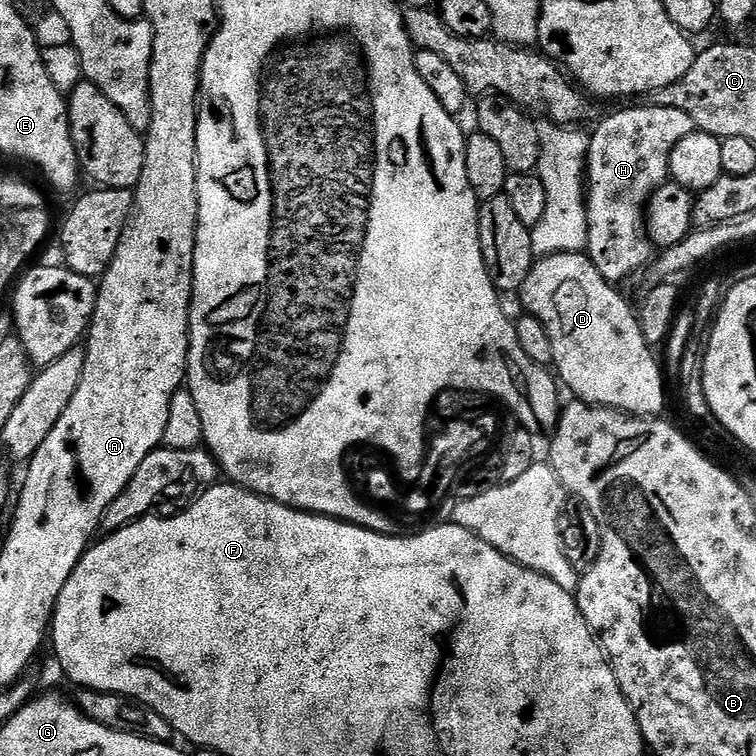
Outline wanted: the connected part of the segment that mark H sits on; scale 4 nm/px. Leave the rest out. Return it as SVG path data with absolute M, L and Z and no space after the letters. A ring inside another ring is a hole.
M648 102L645 108L624 108L621 112L616 112L613 116L606 117L596 129L591 129L590 139L588 141L588 162L586 165L586 199L588 201L588 247L586 249L586 255L598 270L598 274L602 274L602 278L606 278L610 282L620 282L616 280L624 280L627 276L632 276L635 272L642 271L648 263L648 267L653 263L654 245L652 239L648 237L646 205L652 199L653 192L658 191L662 185L669 183L668 159L674 150L674 146L678 146L678 142L682 142L682 138L686 138L686 134L694 131L697 131L696 123L692 121L690 114L686 114L686 110L674 110L666 106L658 106L654 102Z

